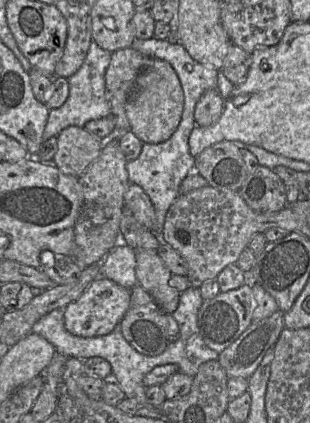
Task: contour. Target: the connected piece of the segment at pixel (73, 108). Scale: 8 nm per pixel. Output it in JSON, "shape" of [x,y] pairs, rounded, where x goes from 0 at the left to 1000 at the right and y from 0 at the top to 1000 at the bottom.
{"shape":[[[300,92],[277,137],[255,165],[219,184],[223,225],[210,243],[190,255],[161,258],[135,333],[187,322],[223,300],[268,300],[290,284],[326,281],[352,274],[355,248],[339,229],[339,175],[358,144],[361,123],[329,116]]]}

